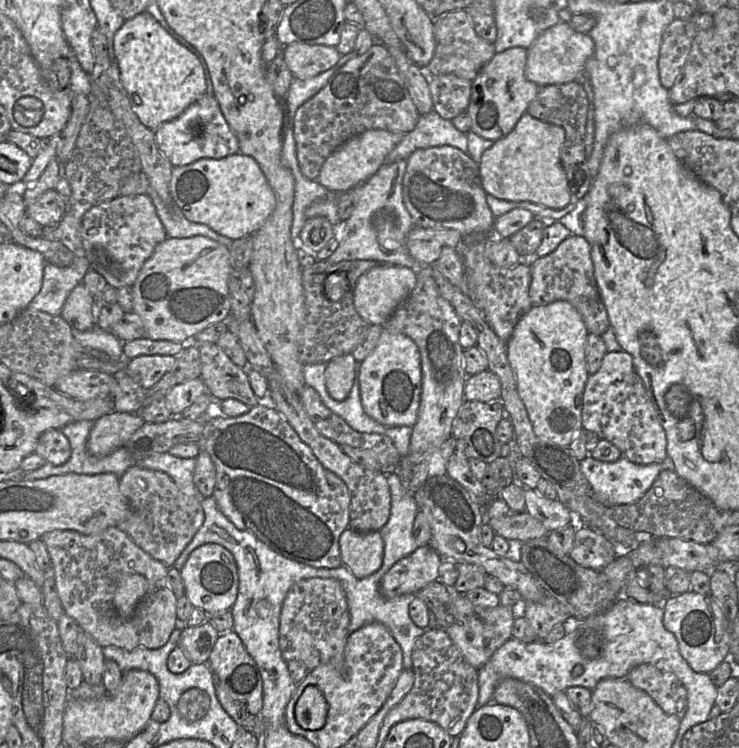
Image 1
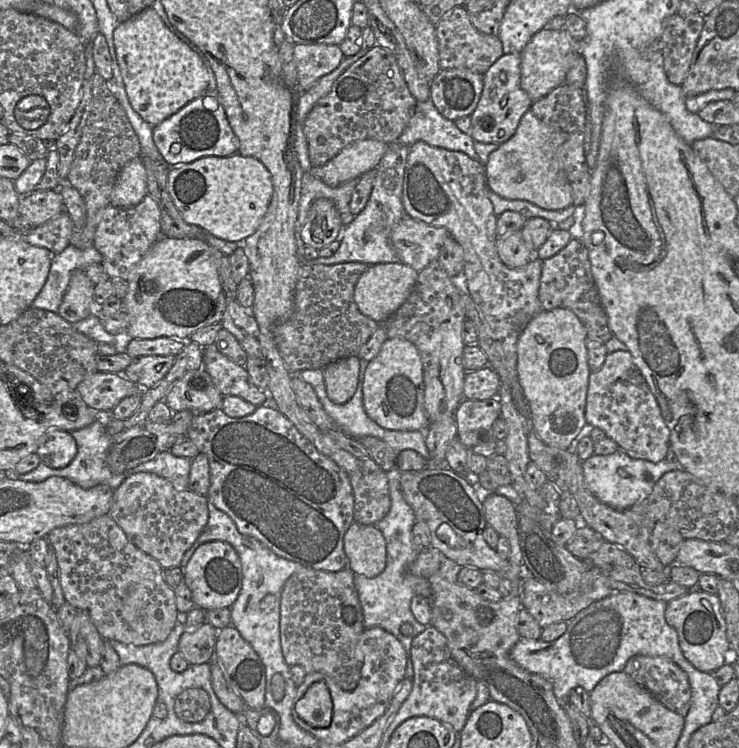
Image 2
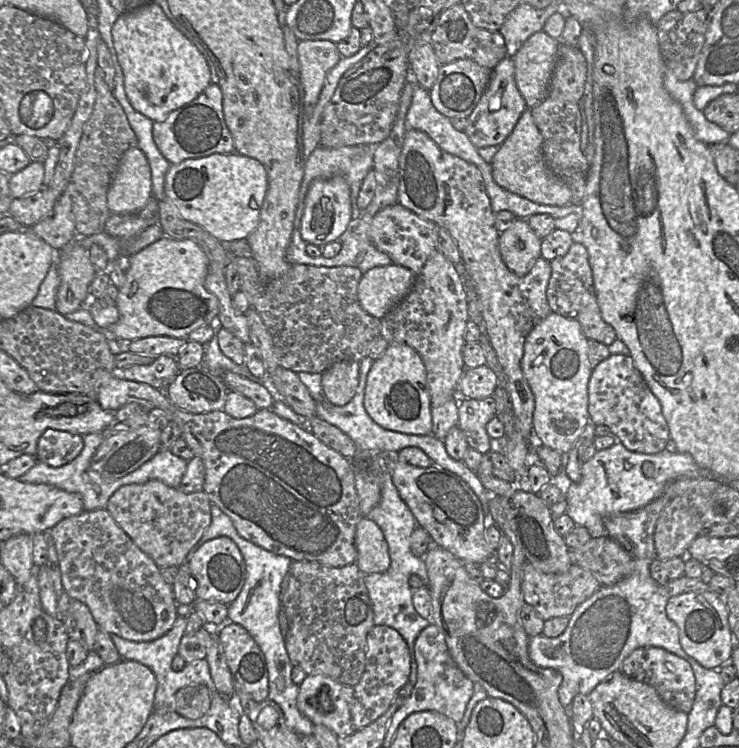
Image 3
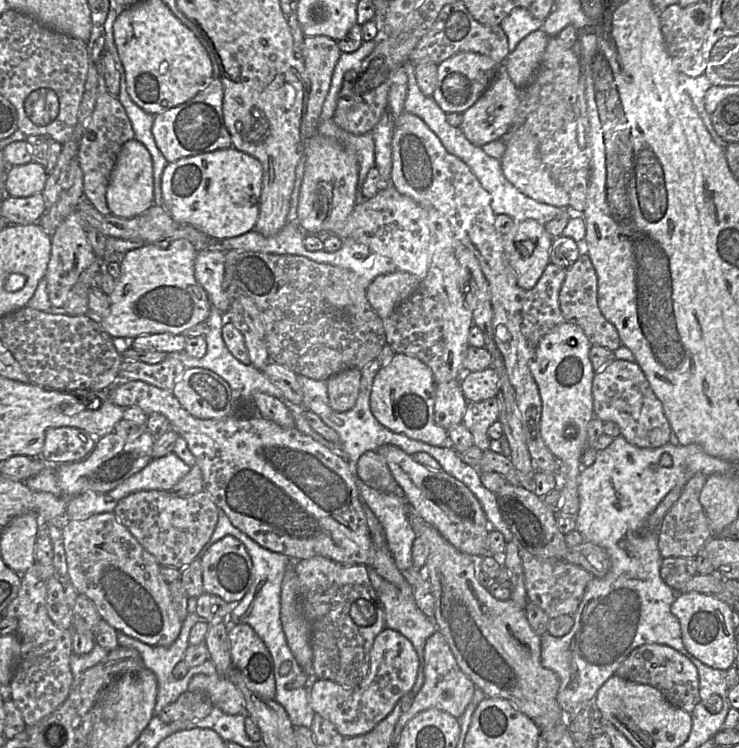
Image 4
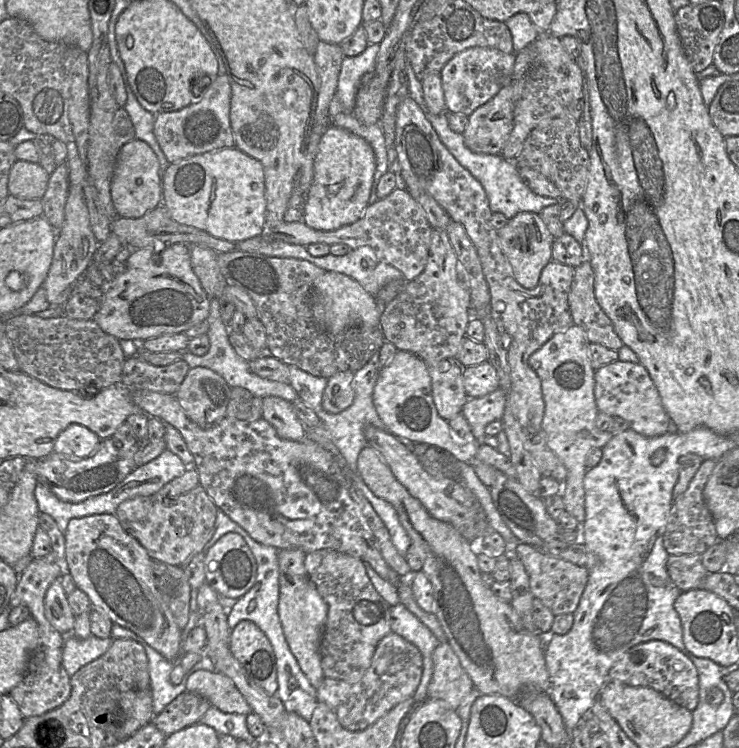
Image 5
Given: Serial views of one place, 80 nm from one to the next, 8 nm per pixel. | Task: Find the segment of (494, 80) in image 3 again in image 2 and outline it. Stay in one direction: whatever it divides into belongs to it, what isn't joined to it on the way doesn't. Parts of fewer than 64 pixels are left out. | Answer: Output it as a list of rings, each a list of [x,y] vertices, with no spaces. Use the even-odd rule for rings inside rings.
[[[521,53],[503,54],[483,75],[483,90],[479,102],[471,114],[471,136],[474,141],[502,144],[515,133],[523,115],[533,104],[522,89]]]

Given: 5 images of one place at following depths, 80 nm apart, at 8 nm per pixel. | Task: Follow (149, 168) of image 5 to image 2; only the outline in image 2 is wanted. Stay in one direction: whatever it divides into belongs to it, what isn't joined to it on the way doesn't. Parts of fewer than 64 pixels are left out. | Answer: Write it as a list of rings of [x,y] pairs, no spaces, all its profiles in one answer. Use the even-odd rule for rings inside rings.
[[[136,157],[120,171],[112,193],[111,204],[130,208],[138,205],[148,194],[147,171],[143,157]]]

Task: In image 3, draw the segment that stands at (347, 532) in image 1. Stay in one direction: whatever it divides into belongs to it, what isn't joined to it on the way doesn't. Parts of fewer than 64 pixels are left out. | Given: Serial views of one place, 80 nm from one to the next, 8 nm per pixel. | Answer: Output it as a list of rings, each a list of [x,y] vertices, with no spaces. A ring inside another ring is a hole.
[[[368,516],[363,517],[357,523],[354,544],[357,552],[355,564],[366,574],[384,573],[390,566],[388,544],[382,530]]]

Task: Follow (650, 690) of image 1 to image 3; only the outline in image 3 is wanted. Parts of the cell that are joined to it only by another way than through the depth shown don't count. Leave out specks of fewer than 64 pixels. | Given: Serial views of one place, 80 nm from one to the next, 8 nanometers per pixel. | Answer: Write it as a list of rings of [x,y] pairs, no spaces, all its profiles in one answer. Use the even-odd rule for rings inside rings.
[[[659,647],[634,650],[622,663],[621,672],[630,678],[652,686],[670,707],[689,713],[696,695],[696,680],[691,665],[679,656]]]

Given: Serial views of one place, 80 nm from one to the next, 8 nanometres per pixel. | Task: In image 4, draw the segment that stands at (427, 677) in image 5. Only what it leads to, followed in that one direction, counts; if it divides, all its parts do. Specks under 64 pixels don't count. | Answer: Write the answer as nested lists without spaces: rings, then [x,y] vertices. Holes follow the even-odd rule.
[[[385,580],[376,594],[384,607],[386,627],[407,638],[417,652],[419,667],[411,690],[416,695],[424,684],[425,643],[437,630],[436,625],[418,609],[413,596],[404,595],[390,582]]]

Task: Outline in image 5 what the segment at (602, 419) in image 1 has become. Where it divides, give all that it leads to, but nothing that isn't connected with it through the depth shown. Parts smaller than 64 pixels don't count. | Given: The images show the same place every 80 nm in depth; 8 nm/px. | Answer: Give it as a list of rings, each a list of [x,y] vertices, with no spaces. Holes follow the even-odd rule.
[[[616,360],[598,368],[594,373],[594,399],[599,412],[612,417],[621,417],[628,422],[629,428],[646,437],[656,437],[666,432],[676,432],[674,424],[666,413],[660,395],[645,367],[638,363]]]

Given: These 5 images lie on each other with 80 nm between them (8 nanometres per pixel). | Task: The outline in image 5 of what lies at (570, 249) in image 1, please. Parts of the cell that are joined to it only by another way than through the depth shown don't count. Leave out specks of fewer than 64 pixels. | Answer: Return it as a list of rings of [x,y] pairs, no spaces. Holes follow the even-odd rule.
[[[587,259],[574,267],[568,304],[573,324],[582,328],[589,343],[598,343],[616,351],[624,345],[596,301],[595,274]]]

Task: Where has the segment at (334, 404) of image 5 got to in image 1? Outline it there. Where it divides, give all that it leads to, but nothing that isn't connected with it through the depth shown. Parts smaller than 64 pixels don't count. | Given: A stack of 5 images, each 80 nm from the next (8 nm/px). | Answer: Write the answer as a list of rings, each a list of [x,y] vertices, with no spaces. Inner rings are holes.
[[[352,354],[336,357],[327,363],[325,384],[334,400],[342,401],[349,395],[355,377],[355,364]]]

